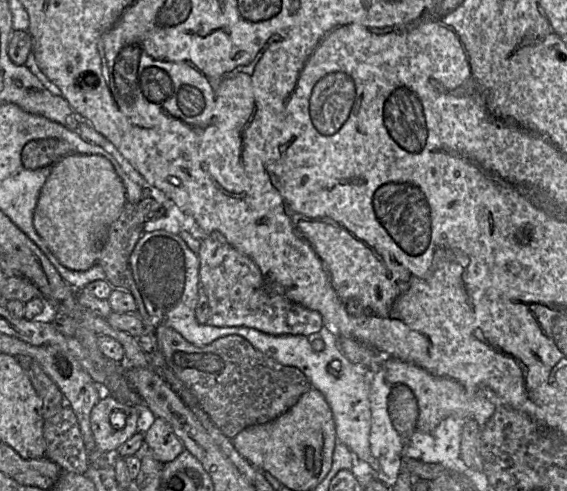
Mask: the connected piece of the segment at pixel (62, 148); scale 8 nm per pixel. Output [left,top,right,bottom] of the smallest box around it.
[21,138,70,170]

